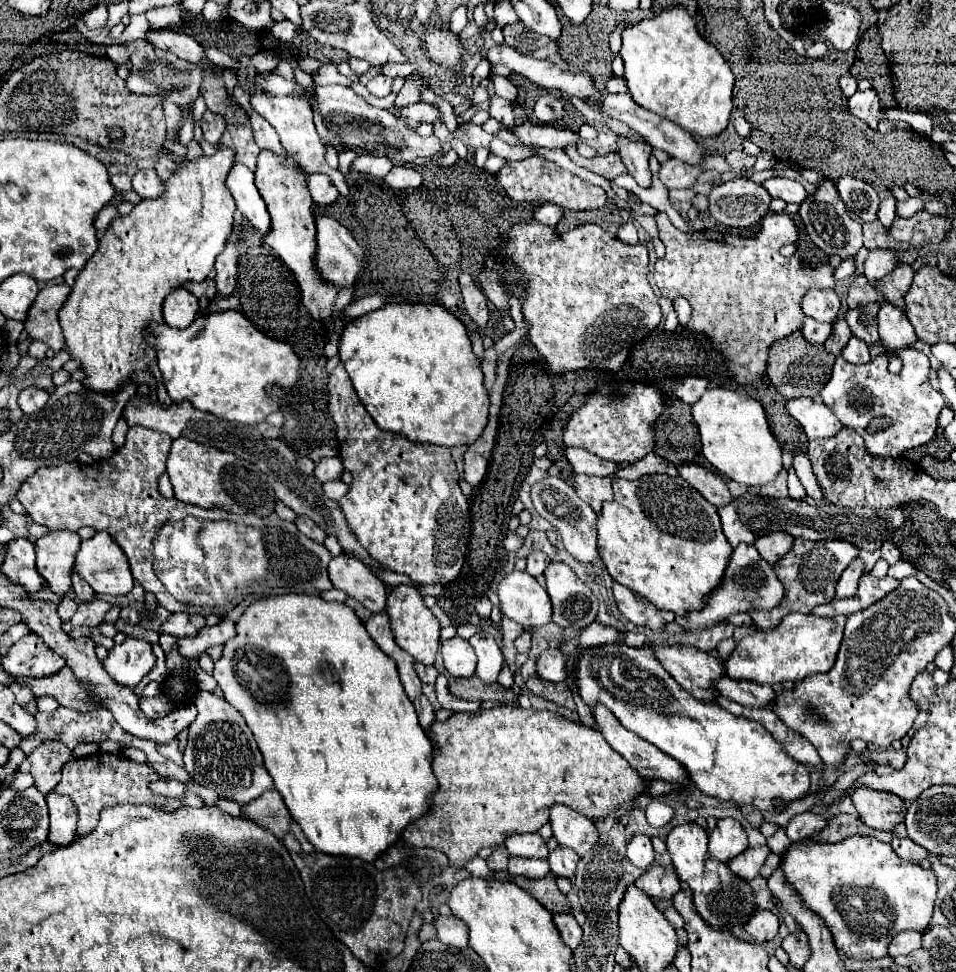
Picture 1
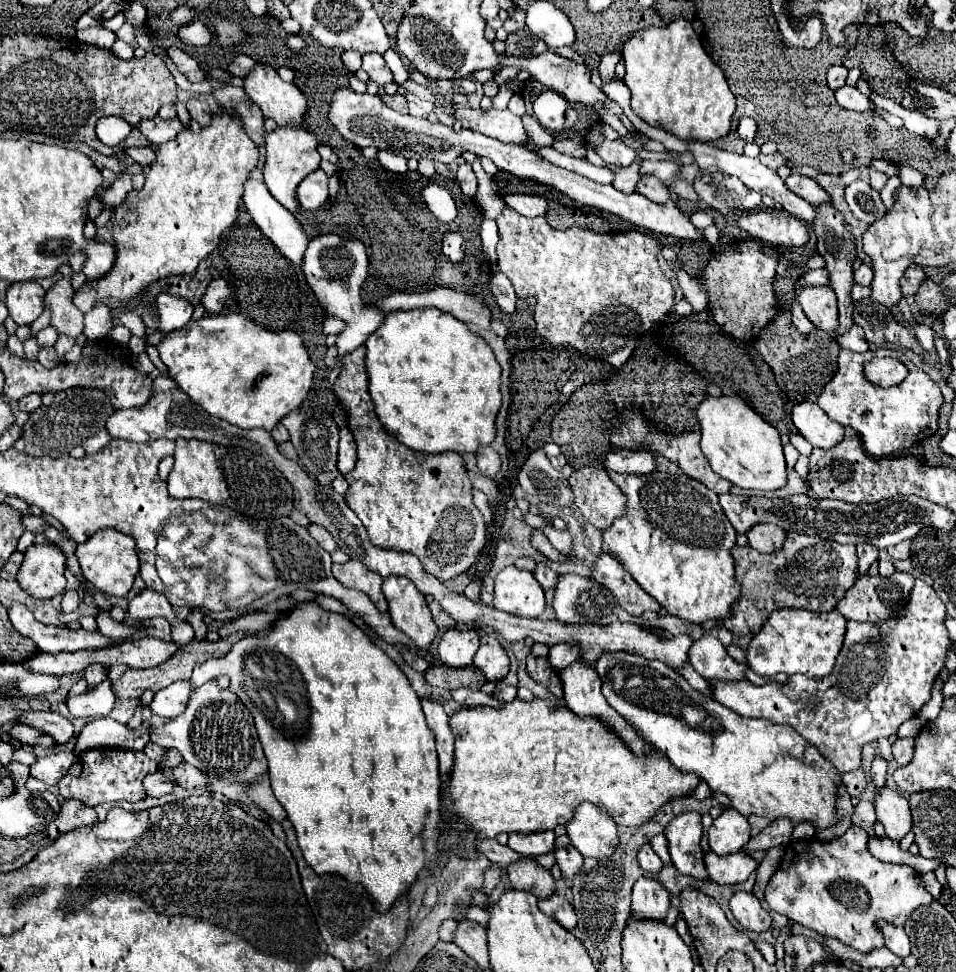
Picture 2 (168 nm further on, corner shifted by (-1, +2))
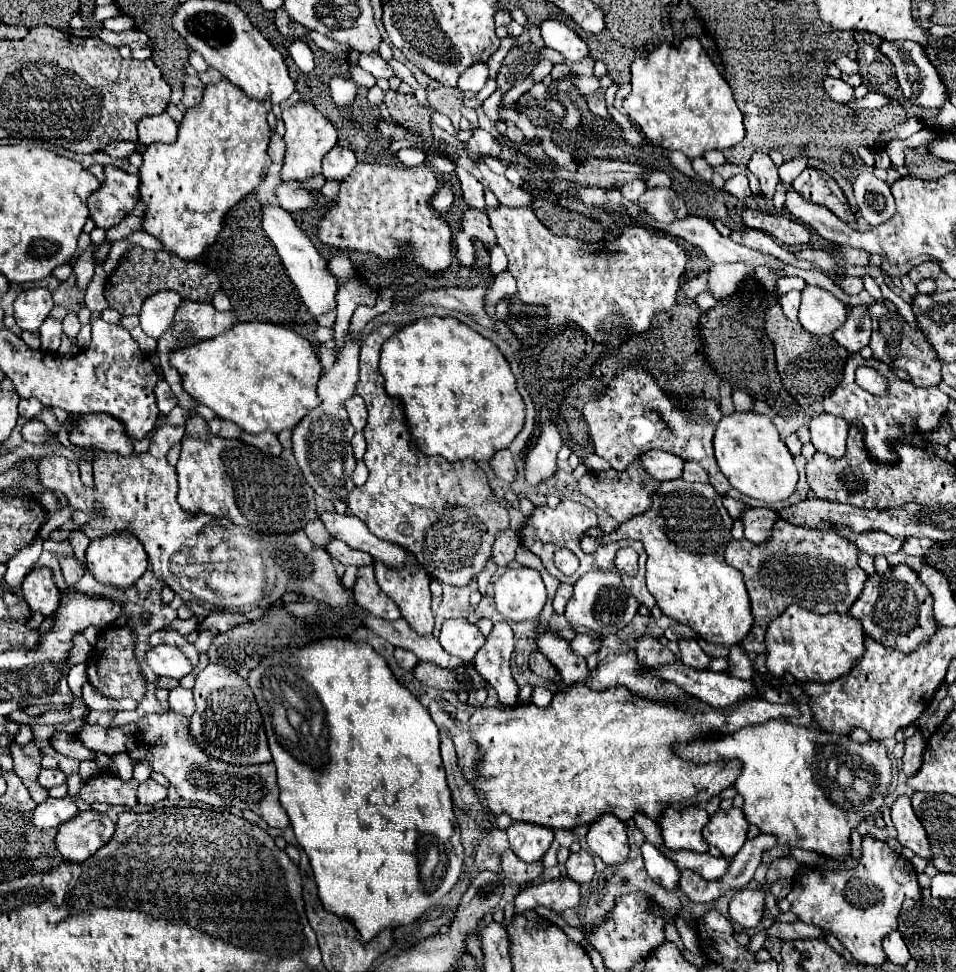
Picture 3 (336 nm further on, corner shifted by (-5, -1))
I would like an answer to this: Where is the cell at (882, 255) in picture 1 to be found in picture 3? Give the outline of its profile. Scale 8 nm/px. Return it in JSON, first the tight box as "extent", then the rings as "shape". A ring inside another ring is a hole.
{"extent":[840,277,864,295],"shape":[[[844,277],[840,285],[842,285],[842,291],[848,295],[858,295],[864,289],[862,277]]]}

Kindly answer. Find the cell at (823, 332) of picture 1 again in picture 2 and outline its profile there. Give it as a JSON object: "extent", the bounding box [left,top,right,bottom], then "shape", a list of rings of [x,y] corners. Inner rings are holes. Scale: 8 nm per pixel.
{"extent":[792,300,814,334],"shape":[[[794,300],[792,302],[792,324],[802,332],[802,334],[808,334],[814,326],[812,326],[812,322],[804,316],[804,312],[800,310],[800,304]]]}

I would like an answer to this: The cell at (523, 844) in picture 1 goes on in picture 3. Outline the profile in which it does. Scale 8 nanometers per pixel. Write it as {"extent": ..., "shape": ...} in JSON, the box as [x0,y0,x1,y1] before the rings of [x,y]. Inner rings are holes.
{"extent":[508,821,554,863],"shape":[[[522,821],[512,823],[508,829],[510,849],[526,863],[542,859],[554,841],[554,831],[540,825],[524,825]]]}

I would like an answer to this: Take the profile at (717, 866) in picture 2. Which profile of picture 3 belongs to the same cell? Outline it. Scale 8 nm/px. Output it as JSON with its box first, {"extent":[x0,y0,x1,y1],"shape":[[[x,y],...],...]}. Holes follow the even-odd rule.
{"extent":[666,849,730,881],"shape":[[[666,849],[666,855],[678,865],[678,869],[692,869],[710,881],[722,879],[730,867],[730,859],[712,857],[710,853],[672,853]]]}

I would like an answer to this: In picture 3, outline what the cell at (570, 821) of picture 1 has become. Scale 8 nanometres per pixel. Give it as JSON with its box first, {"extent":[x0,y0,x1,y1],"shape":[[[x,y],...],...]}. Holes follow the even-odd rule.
{"extent":[586,813,628,865],"shape":[[[604,813],[590,825],[586,843],[606,865],[618,865],[628,855],[626,825],[612,813]]]}

